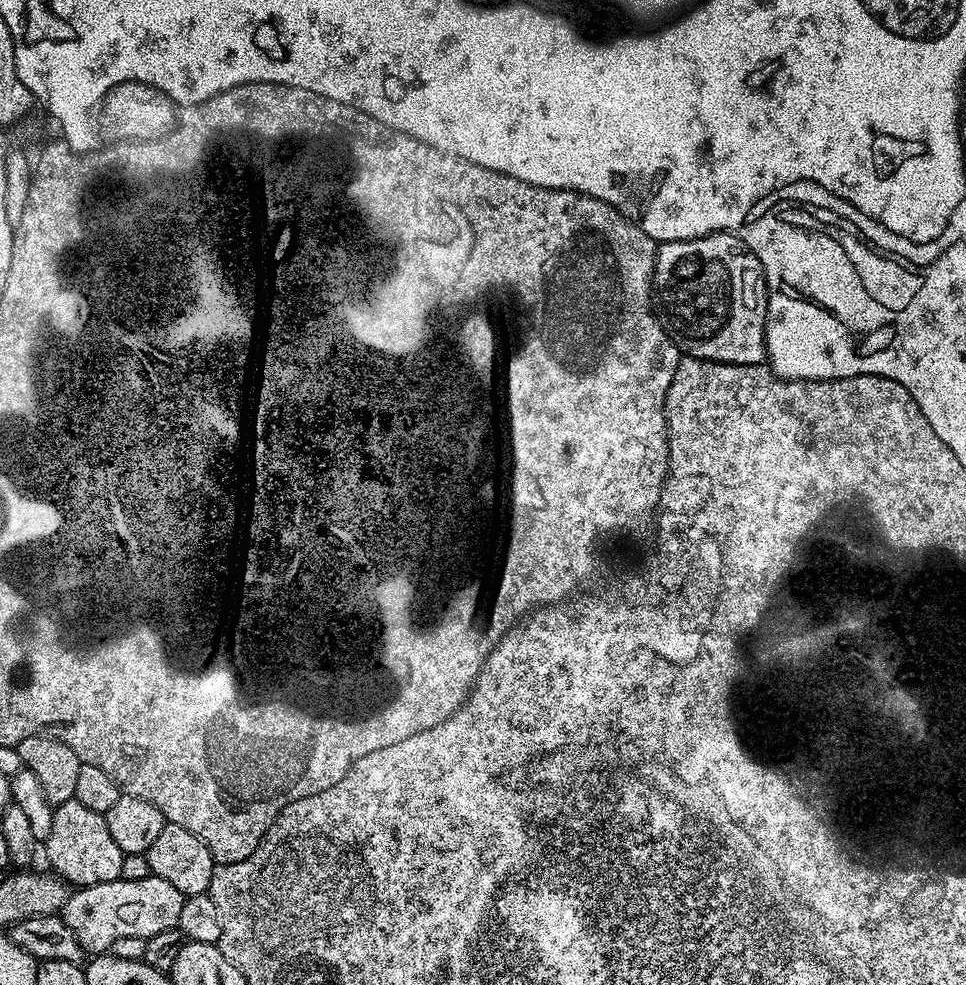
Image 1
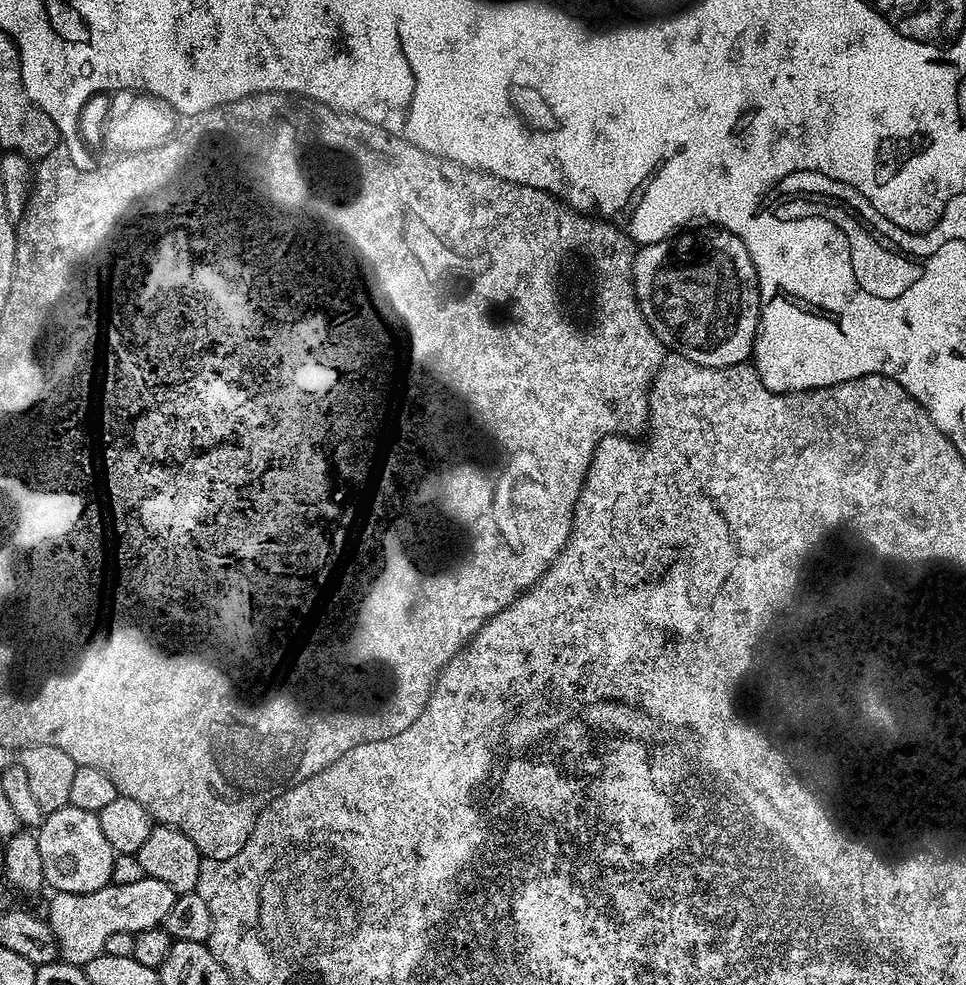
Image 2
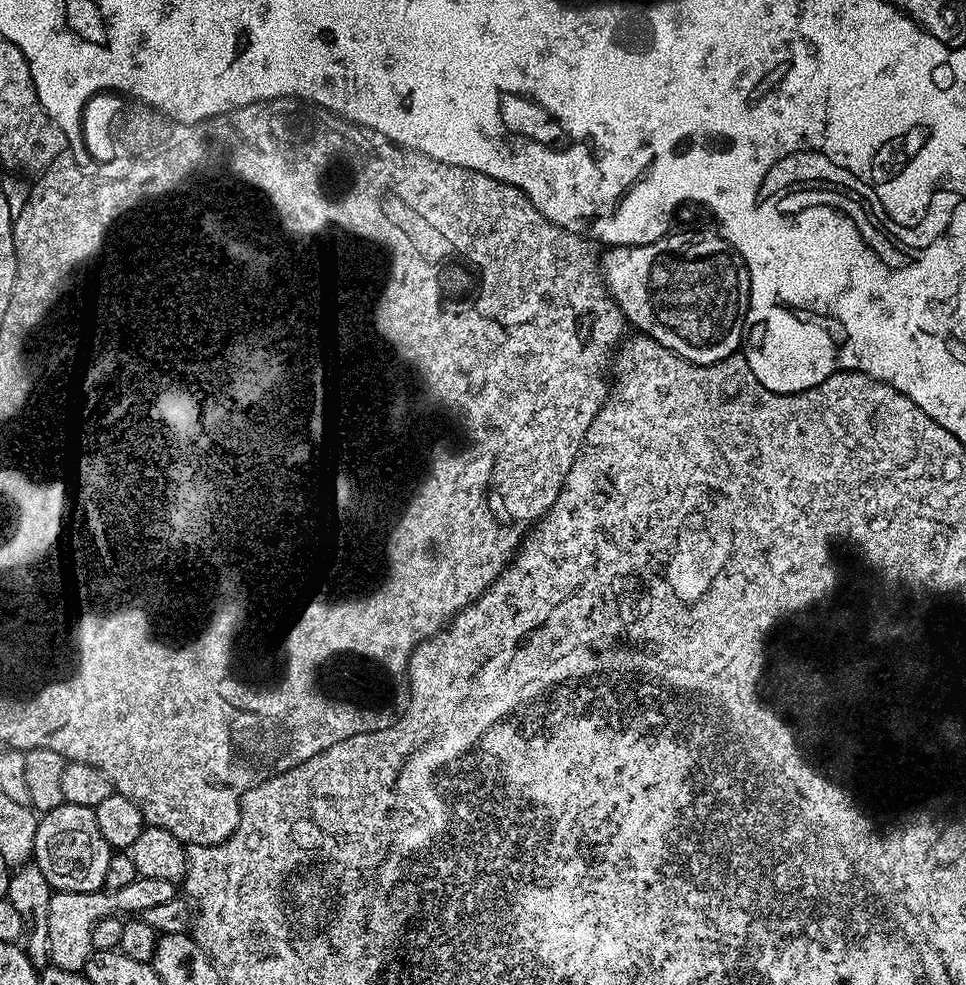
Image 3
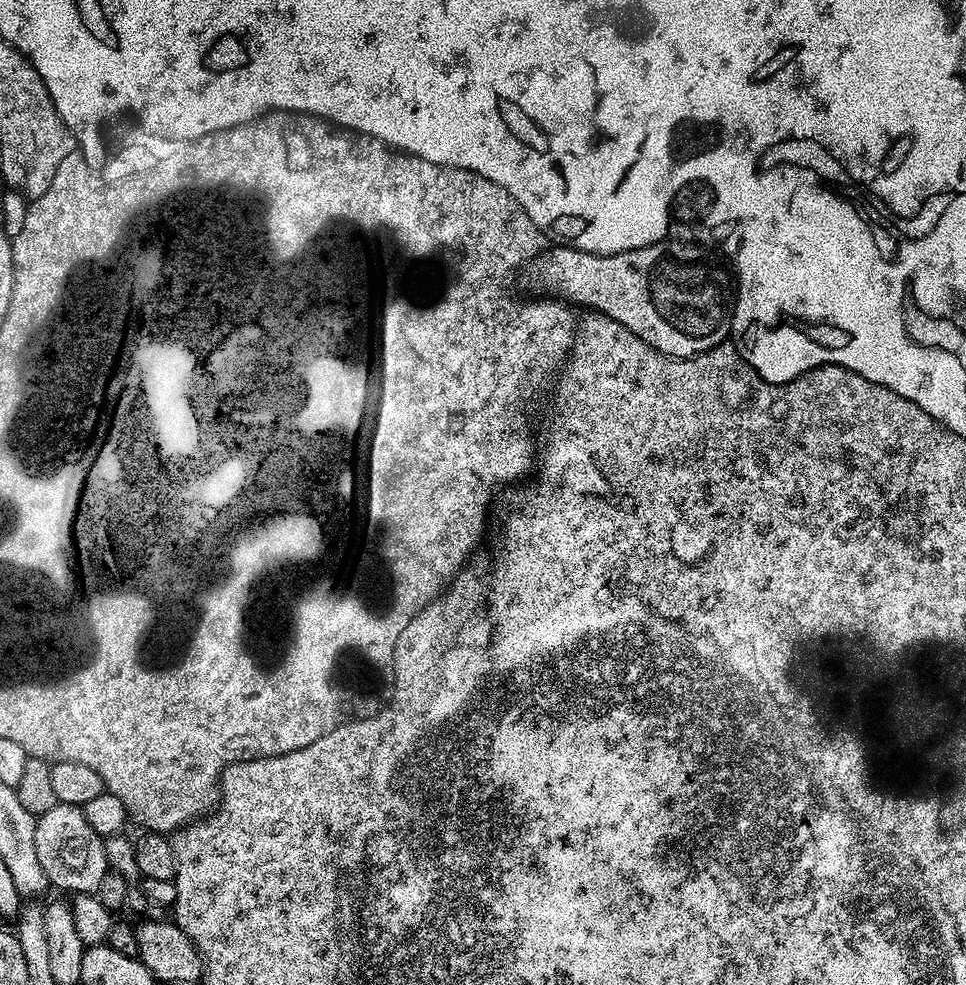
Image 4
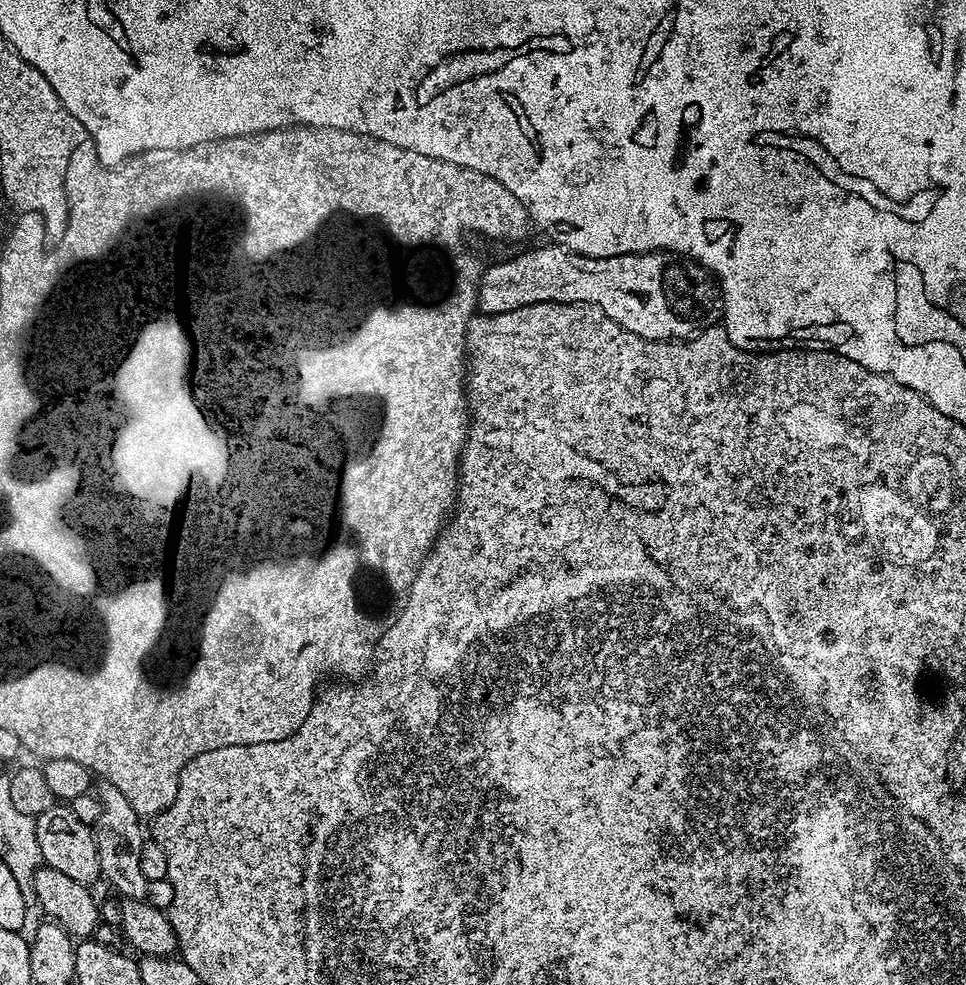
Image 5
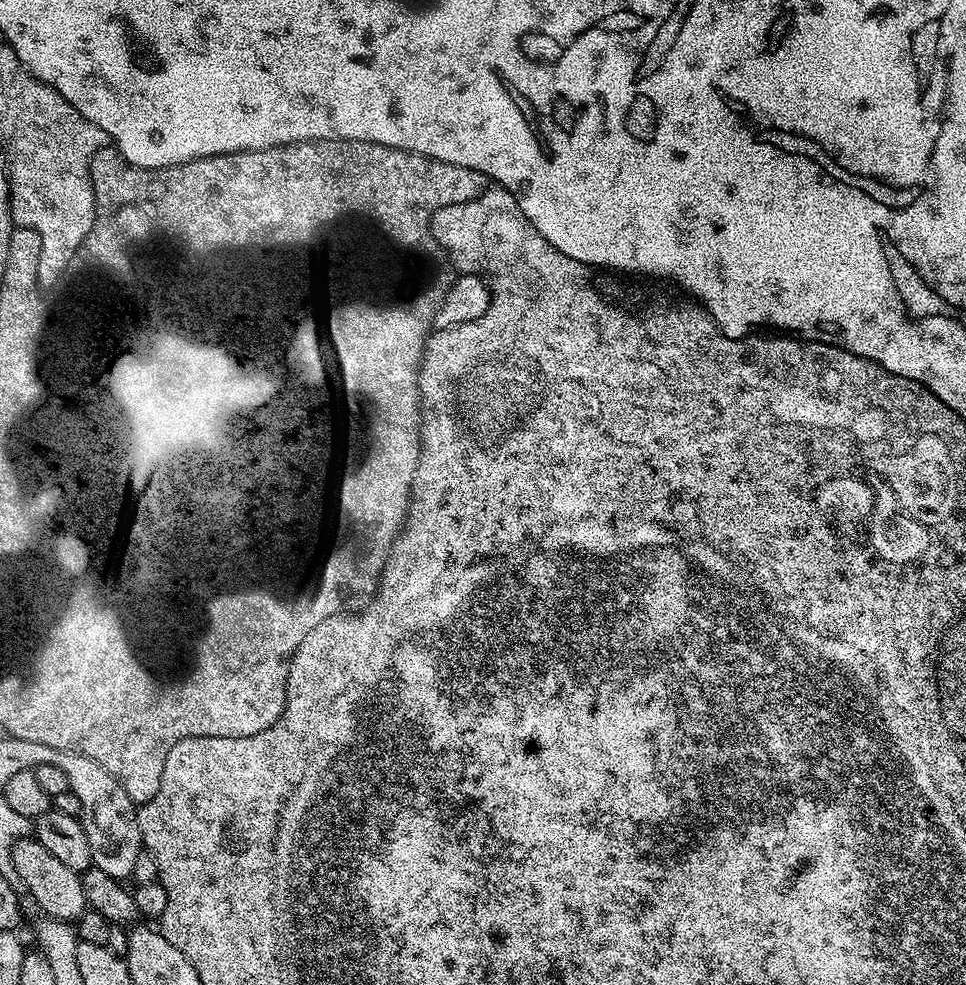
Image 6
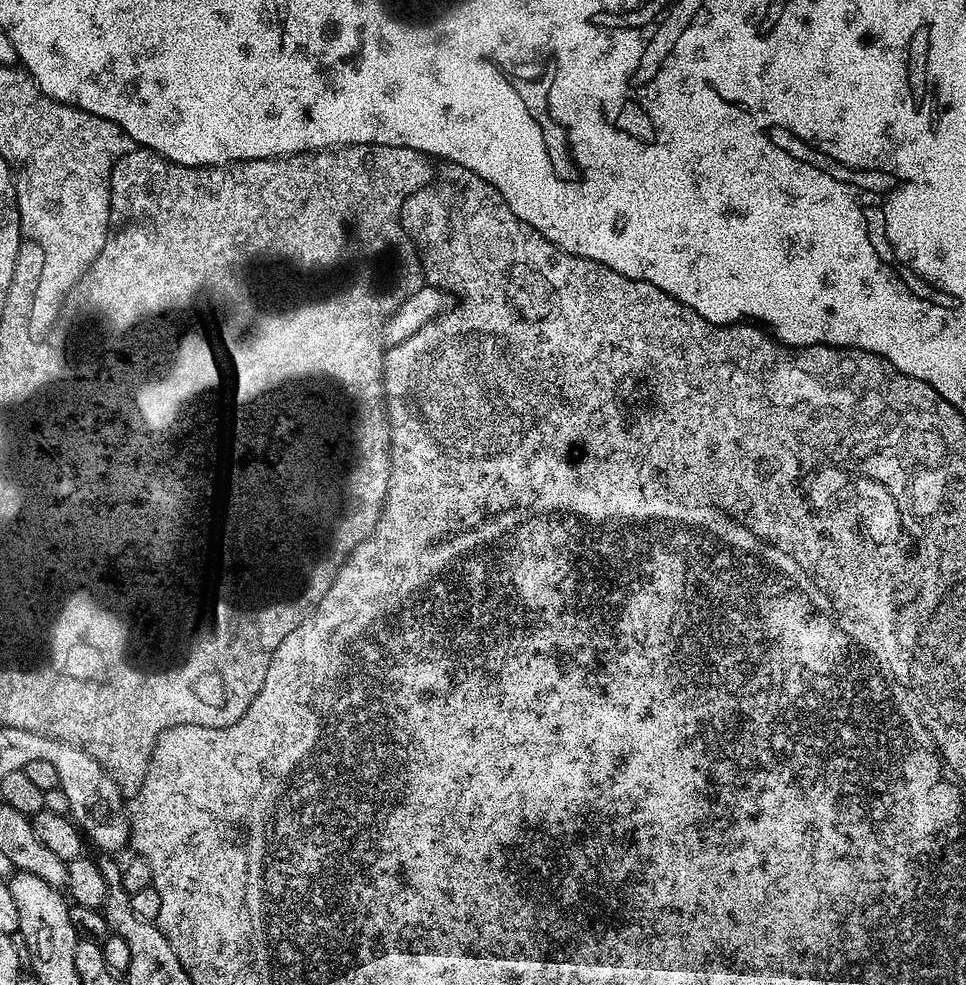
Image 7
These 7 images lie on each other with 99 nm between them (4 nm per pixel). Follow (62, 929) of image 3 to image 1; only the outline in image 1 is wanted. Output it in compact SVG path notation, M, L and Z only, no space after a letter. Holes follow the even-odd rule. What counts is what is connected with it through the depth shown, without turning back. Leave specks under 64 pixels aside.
M147 876L142 878L142 882L118 879L76 888L64 903L62 915L85 953L104 954L114 946L114 942L118 942L118 938L149 940L154 934L162 934L162 930L177 927L185 899L176 887L170 886L170 882L162 882L162 878L157 876Z

